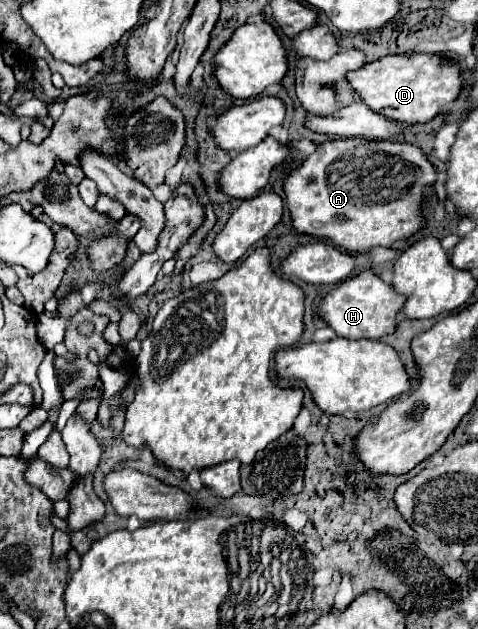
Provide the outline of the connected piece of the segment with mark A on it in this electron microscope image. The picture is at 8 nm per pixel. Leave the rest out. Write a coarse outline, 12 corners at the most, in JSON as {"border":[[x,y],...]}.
{"border":[[317,145],[283,179],[295,233],[349,253],[421,229],[419,147]]}

